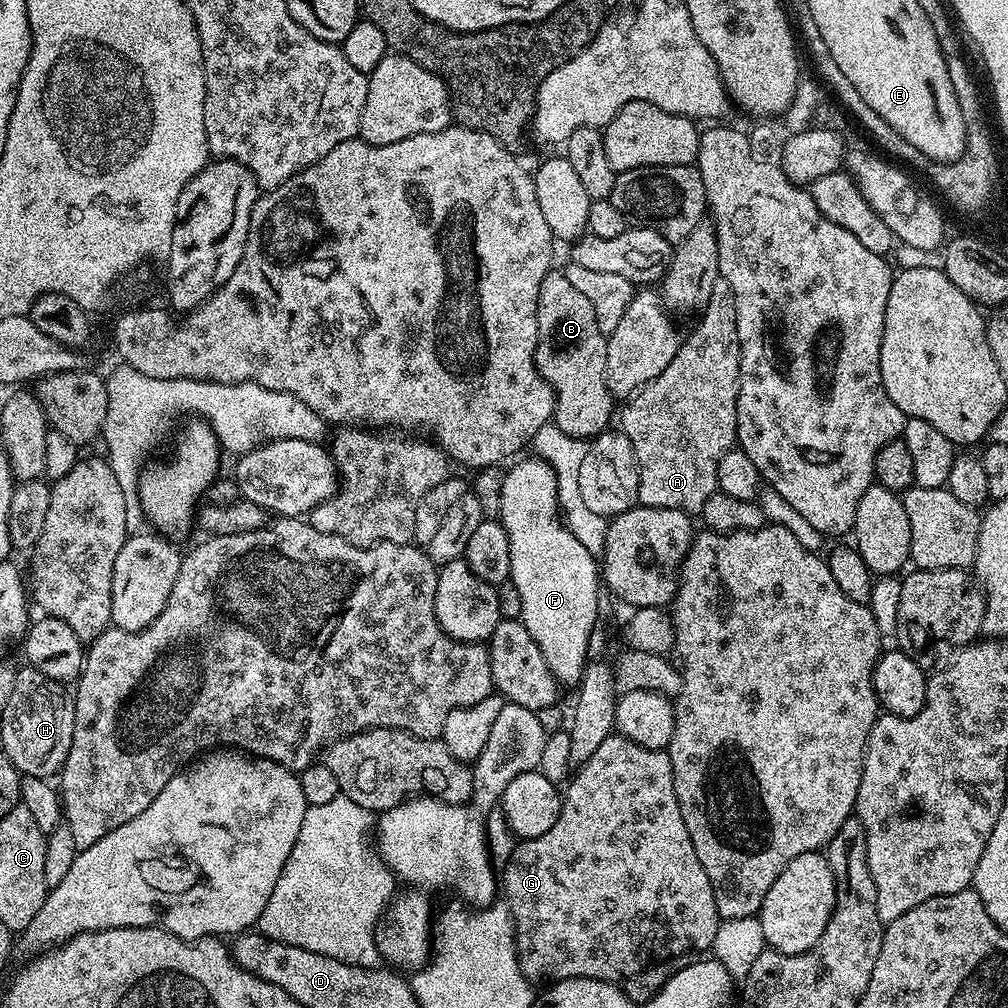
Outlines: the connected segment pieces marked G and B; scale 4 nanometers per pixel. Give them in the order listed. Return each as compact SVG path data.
M619 734L608 736L606 742L602 742L594 754L590 754L588 761L575 769L562 792L558 822L554 822L546 834L538 834L538 838L520 840L513 847L505 864L508 865L504 872L502 868L502 896L516 925L516 957L524 977L536 986L547 986L557 980L570 978L620 982L625 976L638 974L651 964L671 961L671 956L680 956L683 952L707 953L718 934L721 919L718 906L714 906L714 890L710 886L710 878L706 878L706 870L702 870L702 862L698 862L698 854L694 854L690 830L686 830L686 823L679 810L674 772L671 770L668 753L664 750L646 750L646 746L638 746L638 742L630 742L630 738Z
M549 270L546 278L542 278L536 321L536 369L556 393L554 422L558 430L566 430L566 434L579 440L591 441L612 420L614 397L606 386L608 337L598 330L589 300L575 286L570 286L563 270Z

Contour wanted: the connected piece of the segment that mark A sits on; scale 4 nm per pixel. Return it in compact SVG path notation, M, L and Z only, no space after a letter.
M724 280L714 282L714 290L710 294L710 302L706 302L700 320L696 324L696 329L684 340L684 345L680 349L677 347L672 352L672 361L658 378L651 380L646 387L640 389L635 396L627 401L624 408L624 424L622 430L626 438L634 446L636 455L636 465L640 481L638 482L639 503L646 507L670 507L672 510L680 510L689 514L703 513L706 506L706 498L710 498L718 491L718 464L722 461L722 456L734 448L736 444L736 415L738 414L738 386L740 385L740 343L738 342L738 326L736 325L736 296L730 290L730 286Z

